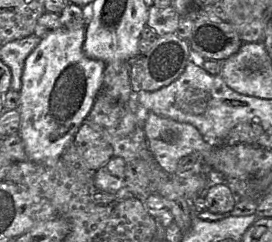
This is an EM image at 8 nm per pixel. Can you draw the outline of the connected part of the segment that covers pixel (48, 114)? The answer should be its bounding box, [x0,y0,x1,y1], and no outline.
[19,28,106,163]

